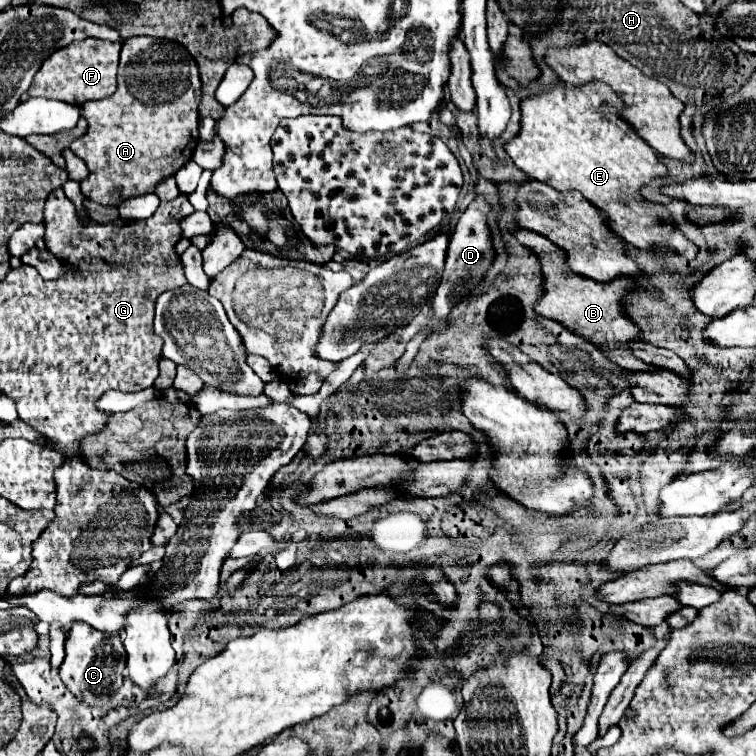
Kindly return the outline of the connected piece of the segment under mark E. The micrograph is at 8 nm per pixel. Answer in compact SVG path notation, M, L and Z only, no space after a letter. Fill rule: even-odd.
M559 81L547 85L543 93L523 97L519 107L521 129L503 149L525 175L547 181L547 185L565 193L579 191L583 199L601 211L605 225L635 247L647 249L651 243L663 241L681 257L689 261L695 259L697 247L681 233L673 231L669 223L659 223L653 217L651 205L637 199L641 185L665 175L665 165L661 165L657 153L645 141L639 141L635 131L623 123L619 117L623 103L615 97L611 87L603 81L589 81L577 87ZM603 99L611 103L609 109L601 107Z

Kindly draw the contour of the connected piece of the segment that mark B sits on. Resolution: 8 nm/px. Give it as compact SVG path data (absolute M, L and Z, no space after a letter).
M517 229L517 231L513 231L513 235L523 247L527 247L541 261L541 271L543 271L545 283L543 283L541 299L533 305L537 315L559 321L561 325L571 329L575 335L593 343L597 349L603 351L603 355L609 361L621 365L623 369L653 371L653 365L645 365L643 361L633 357L633 353L629 351L629 341L635 341L641 335L639 327L635 323L631 323L621 311L621 297L627 295L627 291L633 291L629 279L619 277L609 283L587 281L587 277L579 277L579 273L567 269L567 261L563 261L563 253L559 253L559 249L555 249L555 245L551 245L551 241L539 237L539 233L531 233L527 229Z

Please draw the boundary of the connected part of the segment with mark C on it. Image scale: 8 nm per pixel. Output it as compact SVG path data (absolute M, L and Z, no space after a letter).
M75 621L65 641L65 661L61 665L61 677L69 691L85 705L105 705L123 683L127 653L117 633L103 633L83 621Z

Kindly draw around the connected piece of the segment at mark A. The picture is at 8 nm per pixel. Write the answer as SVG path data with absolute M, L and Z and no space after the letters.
M155 37L127 39L121 49L117 83L115 95L99 101L87 101L87 105L81 107L81 115L88 122L88 131L70 146L71 151L81 157L91 171L87 181L81 185L83 195L105 207L117 207L131 197L153 193L157 183L175 175L191 159L191 153L199 143L197 107L201 101L201 79L195 59L191 59L187 49L179 43Z

